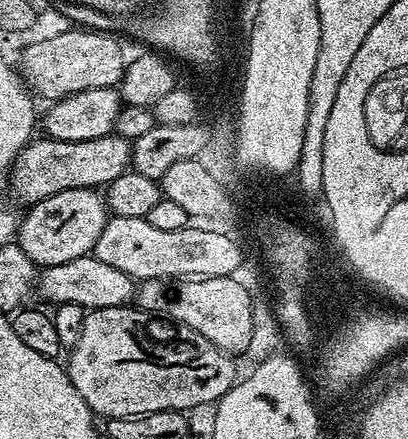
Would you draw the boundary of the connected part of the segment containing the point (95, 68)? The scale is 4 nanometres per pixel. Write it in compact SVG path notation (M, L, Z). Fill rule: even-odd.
M71 27L54 39L31 40L31 45L22 53L20 73L25 84L39 98L47 97L47 102L50 103L68 95L76 95L80 91L92 91L96 87L115 88L122 80L128 57L122 54L117 39L110 36L114 35L106 31Z

